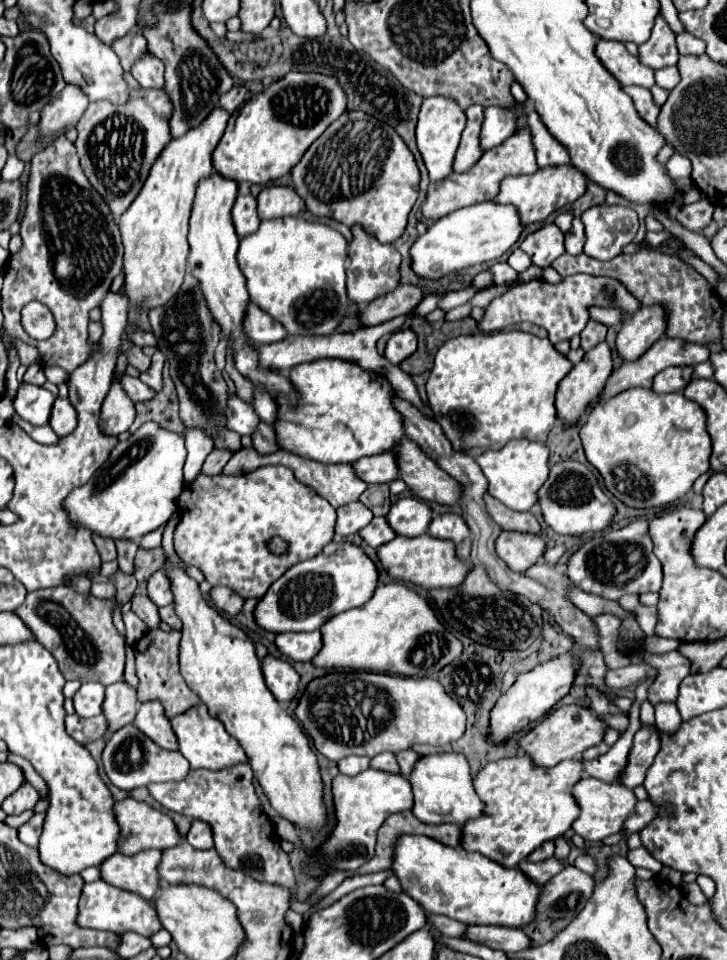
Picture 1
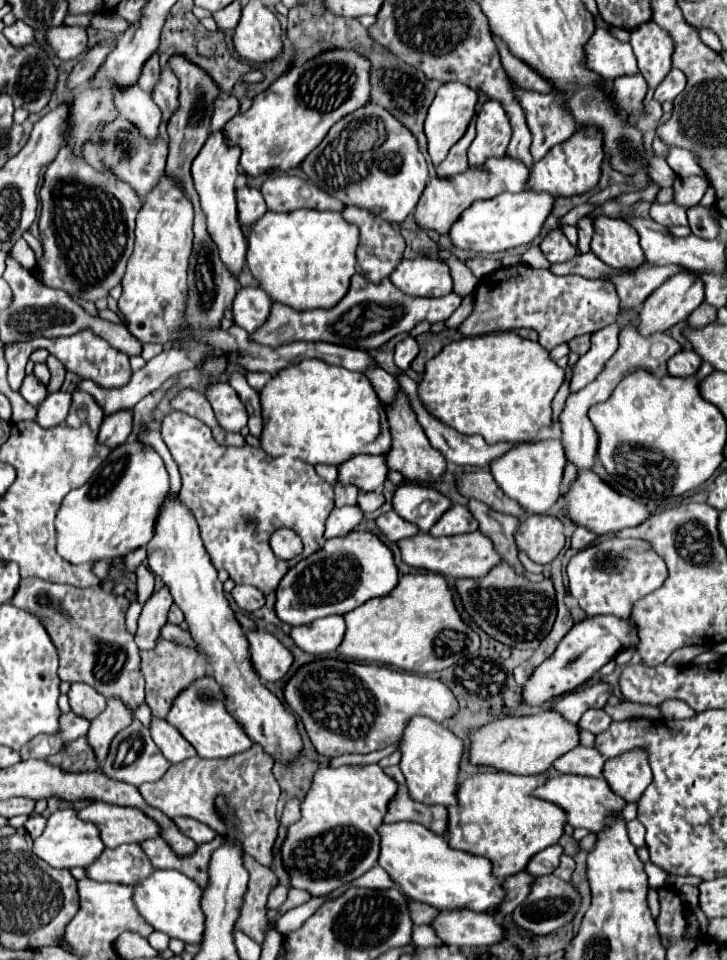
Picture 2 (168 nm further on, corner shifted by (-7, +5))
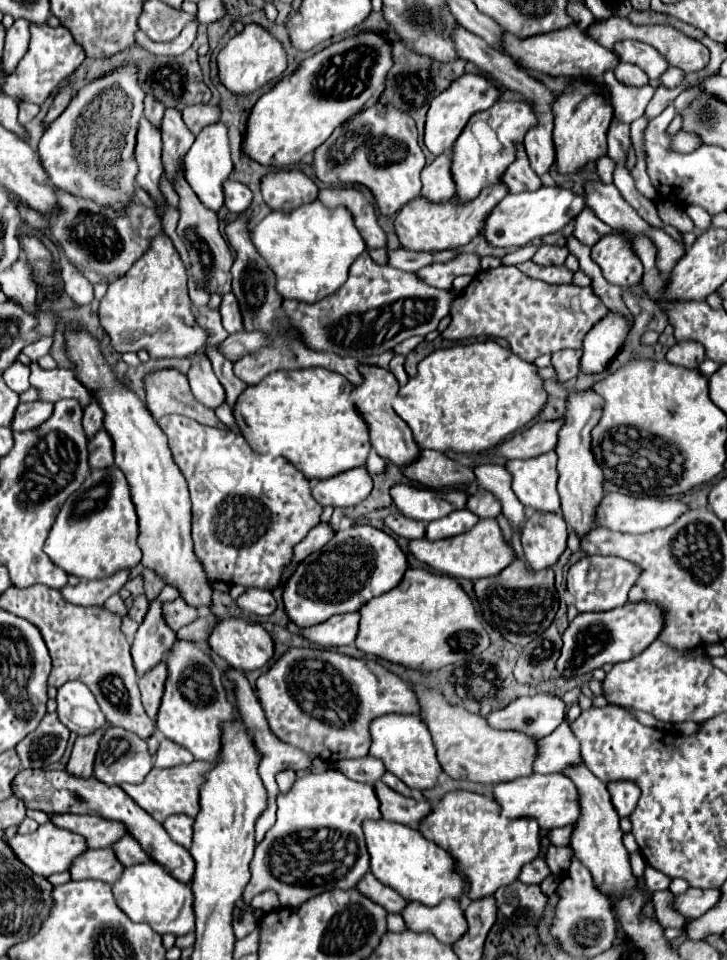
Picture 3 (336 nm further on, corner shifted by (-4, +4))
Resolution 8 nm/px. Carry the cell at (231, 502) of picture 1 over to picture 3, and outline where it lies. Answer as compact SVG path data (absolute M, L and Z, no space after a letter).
M170 414L158 420L158 426L164 430L164 434L168 436L168 444L174 456L174 462L180 464L180 470L188 482L188 490L190 490L190 502L192 502L192 542L194 542L194 554L198 558L198 562L204 566L206 578L210 582L226 582L226 584L242 584L248 588L264 588L264 590L272 590L282 574L282 568L292 560L292 548L320 522L320 514L322 514L322 506L318 506L318 502L312 498L310 494L310 482L290 464L284 462L284 458L280 456L272 456L272 454L258 454L252 452L250 446L246 444L246 440L242 438L242 434L234 432L234 430L220 430L220 428L210 428L210 426L202 426L194 420Z

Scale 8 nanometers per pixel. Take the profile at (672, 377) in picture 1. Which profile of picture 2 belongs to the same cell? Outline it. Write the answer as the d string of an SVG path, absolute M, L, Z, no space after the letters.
M681 351L667 361L669 375L673 377L693 377L701 365L701 357L695 351Z

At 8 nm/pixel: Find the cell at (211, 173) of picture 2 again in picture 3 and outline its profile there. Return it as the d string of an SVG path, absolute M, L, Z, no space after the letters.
M216 122L212 126L206 126L204 130L200 130L200 134L196 136L184 162L186 162L186 182L190 184L190 188L196 192L196 196L200 198L200 202L206 208L218 212L224 206L222 182L228 180L228 176L232 172L232 156L230 156L230 142L228 142L226 124Z

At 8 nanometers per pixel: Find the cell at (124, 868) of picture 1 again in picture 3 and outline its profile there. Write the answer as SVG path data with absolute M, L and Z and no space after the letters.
M98 848L98 850L86 850L84 854L80 854L80 858L72 862L68 872L72 880L92 878L92 880L102 880L112 884L116 882L116 878L120 878L122 870L124 866L116 860L110 848Z

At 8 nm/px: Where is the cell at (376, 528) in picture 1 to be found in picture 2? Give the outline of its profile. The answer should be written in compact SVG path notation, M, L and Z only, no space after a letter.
M389 511L389 513L379 515L375 519L375 523L377 523L377 527L381 529L381 533L389 541L399 541L399 539L405 539L405 537L411 537L411 535L417 535L419 533L419 529L413 523L401 519L395 511Z

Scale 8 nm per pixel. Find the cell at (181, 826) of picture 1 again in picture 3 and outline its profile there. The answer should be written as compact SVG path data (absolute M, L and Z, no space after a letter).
M22 770L14 778L14 794L26 804L26 808L42 810L46 814L58 814L58 812L92 814L92 816L100 816L106 820L122 822L126 832L132 838L136 838L136 842L140 842L144 852L152 860L156 860L156 864L164 866L176 880L184 884L192 882L194 862L192 862L190 852L184 846L172 842L164 826L152 820L148 812L140 810L140 806L136 806L136 802L132 802L132 798L128 798L128 794L124 794L120 786L106 786L104 782L98 782L96 778L88 778L88 780L76 778L72 774L66 774L64 770Z

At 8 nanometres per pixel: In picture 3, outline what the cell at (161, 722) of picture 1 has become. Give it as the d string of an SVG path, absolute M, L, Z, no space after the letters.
M164 738L160 742L158 752L156 752L156 764L154 766L156 768L172 768L176 764L190 764L192 760L194 760L194 756L188 750L180 748L176 742Z

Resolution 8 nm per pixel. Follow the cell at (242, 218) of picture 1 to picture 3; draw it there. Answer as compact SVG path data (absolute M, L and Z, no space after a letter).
M226 180L224 182L224 206L234 212L234 214L242 214L252 202L252 192L248 186L244 186L242 182L236 180Z

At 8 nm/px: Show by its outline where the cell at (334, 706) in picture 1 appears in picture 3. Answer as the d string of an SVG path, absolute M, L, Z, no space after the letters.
M288 648L268 672L256 680L256 698L266 714L268 726L276 738L282 742L314 754L326 762L340 758L362 758L370 748L370 722L378 716L398 712L398 714L418 714L420 706L408 682L400 680L396 674L388 672L374 660L352 658L332 650L320 648Z

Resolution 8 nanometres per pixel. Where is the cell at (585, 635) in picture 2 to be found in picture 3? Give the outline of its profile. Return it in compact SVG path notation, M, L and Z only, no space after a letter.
M626 602L616 610L578 614L562 634L564 646L556 670L562 672L562 676L572 678L576 674L588 674L604 664L634 658L660 636L660 630L664 630L664 614L654 602Z

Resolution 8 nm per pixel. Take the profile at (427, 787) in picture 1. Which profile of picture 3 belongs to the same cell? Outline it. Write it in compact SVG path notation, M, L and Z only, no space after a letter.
M388 714L370 722L370 756L380 758L388 772L398 776L412 790L428 790L436 786L442 766L436 758L436 748L426 724L414 714Z

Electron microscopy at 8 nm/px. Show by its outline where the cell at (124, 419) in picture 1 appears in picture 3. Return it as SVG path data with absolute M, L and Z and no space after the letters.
M100 430L90 442L88 442L88 452L90 452L90 468L108 468L114 464L114 452L112 452L112 440L106 430Z

